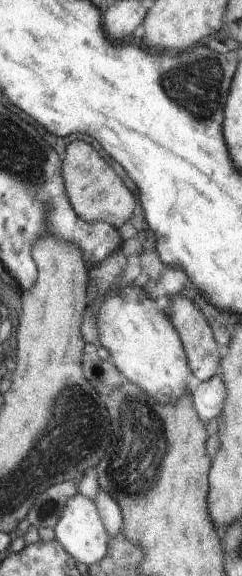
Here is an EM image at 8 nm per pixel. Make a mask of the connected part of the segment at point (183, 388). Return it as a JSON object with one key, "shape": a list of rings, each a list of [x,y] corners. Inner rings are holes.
{"shape":[[[117,248],[106,260],[101,261],[88,272],[90,279],[95,279],[97,283],[97,295],[90,305],[98,309],[97,333],[98,346],[103,346],[110,353],[110,360],[120,371],[123,377],[136,383],[144,389],[149,396],[155,396],[161,403],[176,402],[179,396],[189,394],[189,376],[192,371],[189,369],[186,353],[181,343],[178,331],[173,327],[170,319],[165,315],[165,310],[161,311],[153,299],[141,286],[127,284],[121,287],[121,274],[127,265],[127,256],[122,248]]]}

